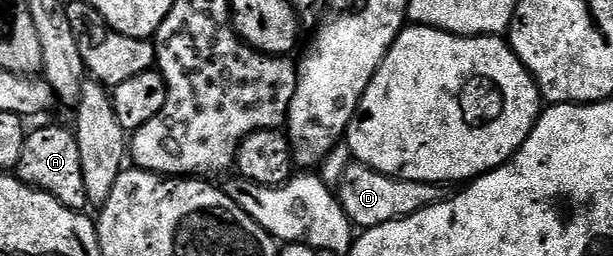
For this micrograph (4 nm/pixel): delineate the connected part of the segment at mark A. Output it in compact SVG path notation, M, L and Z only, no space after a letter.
M45 126L26 139L23 156L16 168L22 182L35 190L55 196L67 208L84 211L88 203L84 191L83 165L80 164L77 135L72 129L64 130L61 126Z

